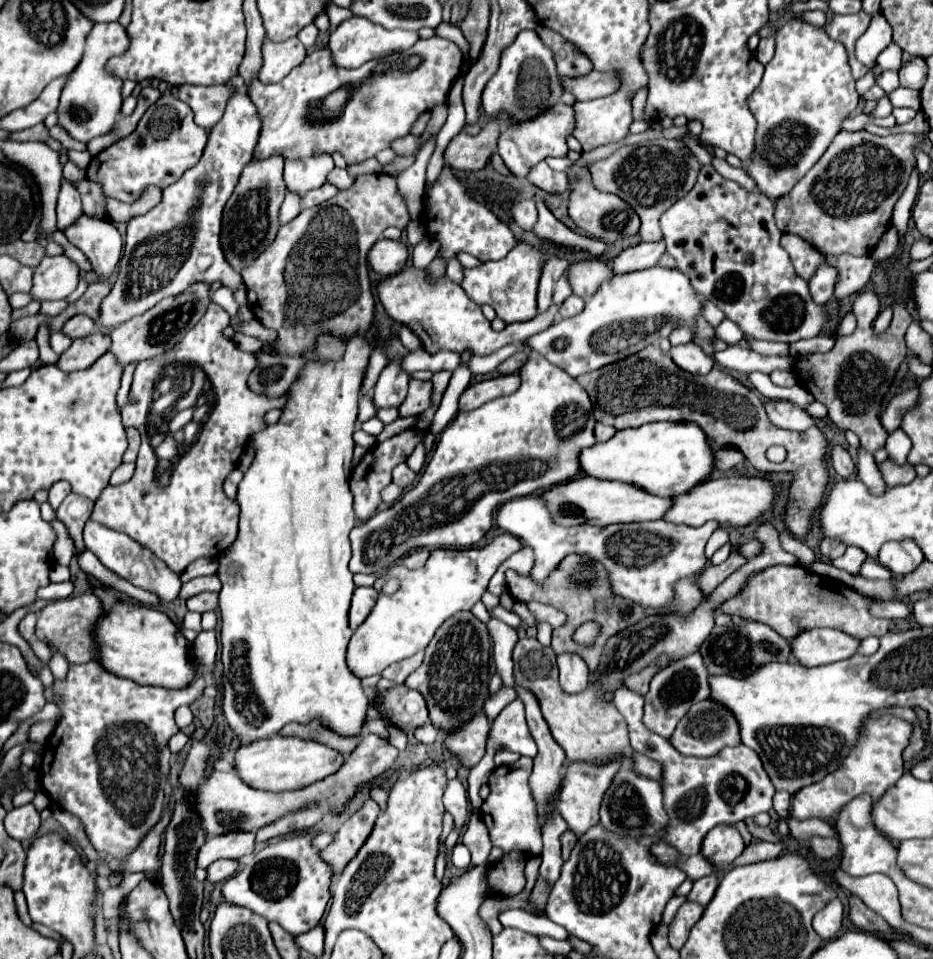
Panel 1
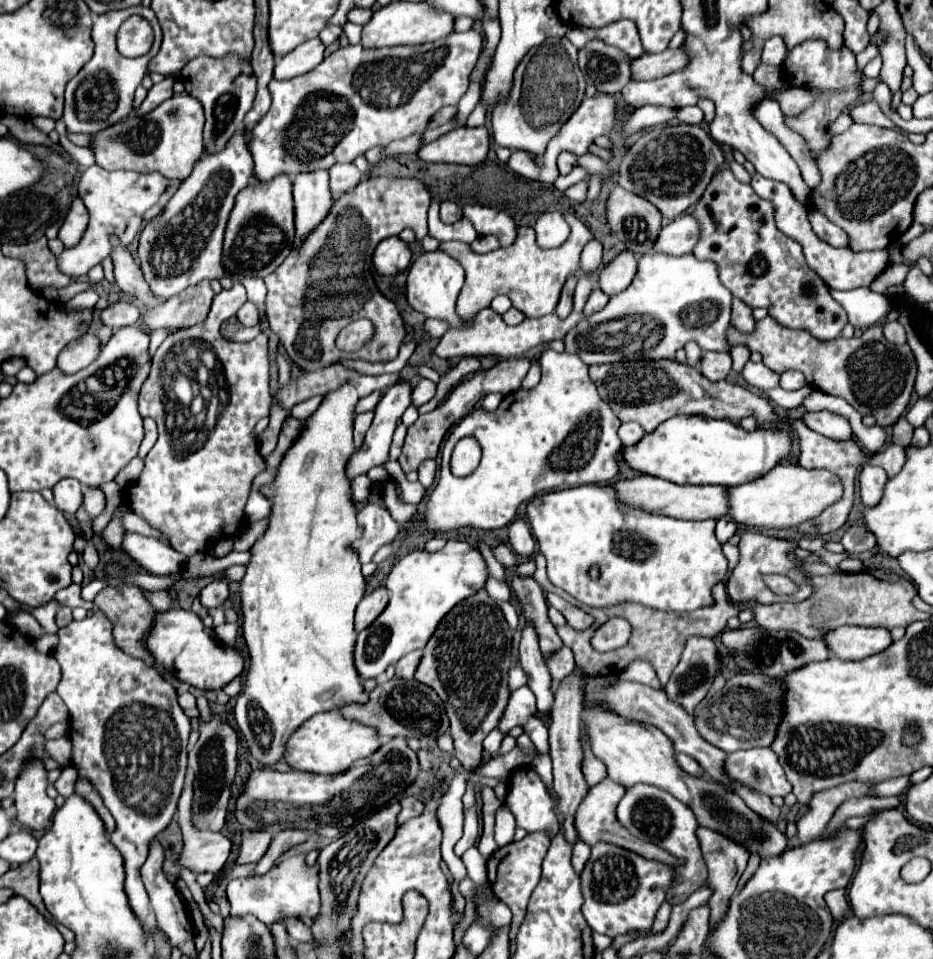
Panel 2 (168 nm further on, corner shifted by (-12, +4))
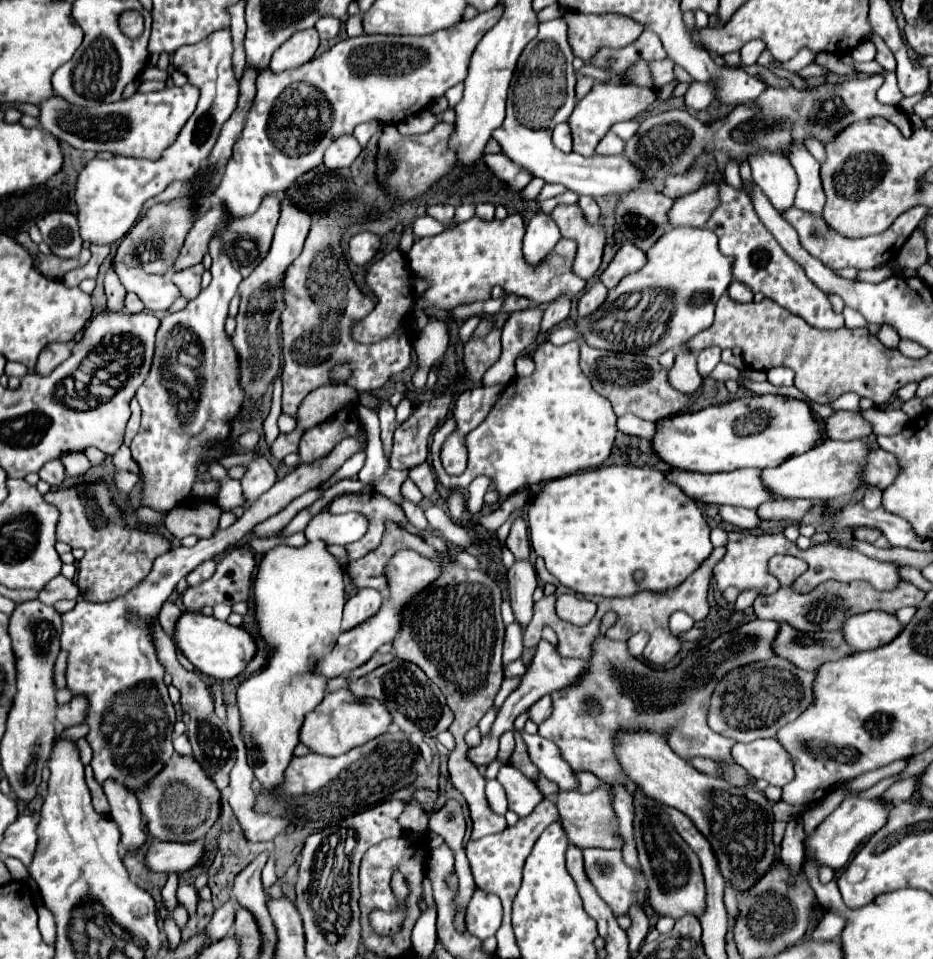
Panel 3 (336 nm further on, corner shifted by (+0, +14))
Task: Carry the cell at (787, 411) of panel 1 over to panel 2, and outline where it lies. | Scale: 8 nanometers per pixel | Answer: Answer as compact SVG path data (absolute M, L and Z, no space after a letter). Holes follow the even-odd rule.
M828 411L806 413L804 423L812 431L816 431L828 439L834 439L834 441L848 441L854 437L848 419L842 419L842 415L836 415L836 413L828 413Z

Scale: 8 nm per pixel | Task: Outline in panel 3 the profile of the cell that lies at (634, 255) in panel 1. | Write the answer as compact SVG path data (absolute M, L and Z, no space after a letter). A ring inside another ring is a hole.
M710 183L698 191L680 197L668 211L670 227L704 227L708 213L716 207L716 185Z

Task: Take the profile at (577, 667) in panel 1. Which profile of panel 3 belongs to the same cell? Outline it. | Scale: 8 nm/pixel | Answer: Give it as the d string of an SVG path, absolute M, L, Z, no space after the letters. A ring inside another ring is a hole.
M592 773L576 775L576 779L578 779L578 791L580 791L580 793L590 793L592 789L596 789L596 785L600 785L600 779L594 777Z

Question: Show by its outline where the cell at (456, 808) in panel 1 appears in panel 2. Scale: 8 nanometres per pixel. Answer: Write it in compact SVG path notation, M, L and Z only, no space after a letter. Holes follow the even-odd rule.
M476 807L464 811L466 819L464 819L464 837L456 843L454 847L454 853L458 857L462 857L470 847L474 847L476 843L476 837L478 837L478 817L476 817Z

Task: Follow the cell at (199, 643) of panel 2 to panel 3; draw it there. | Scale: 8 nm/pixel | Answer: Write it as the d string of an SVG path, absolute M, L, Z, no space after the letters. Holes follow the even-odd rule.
M184 611L174 625L174 645L182 651L182 655L204 675L212 679L232 679L244 671L246 663L254 657L256 643L250 633L240 627L232 627L226 621L218 621L214 617L206 617L198 611Z

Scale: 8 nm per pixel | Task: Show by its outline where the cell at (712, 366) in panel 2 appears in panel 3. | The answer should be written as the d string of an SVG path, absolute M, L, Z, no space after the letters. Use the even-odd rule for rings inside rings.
M706 347L698 353L698 373L702 379L706 379L714 367L718 365L718 355L720 355L720 347Z

